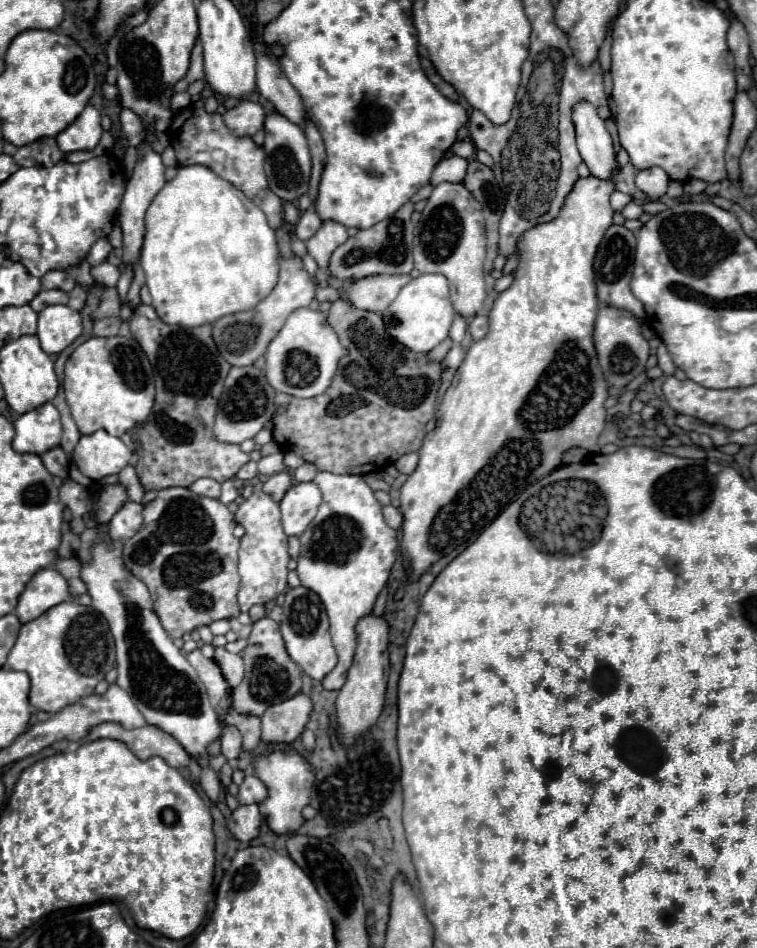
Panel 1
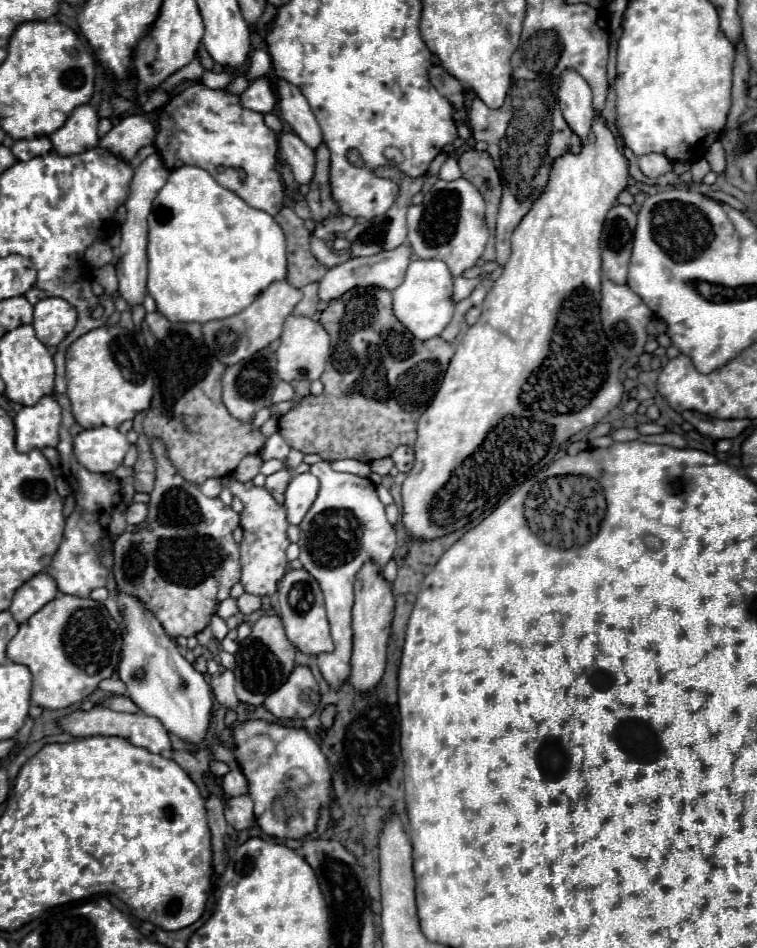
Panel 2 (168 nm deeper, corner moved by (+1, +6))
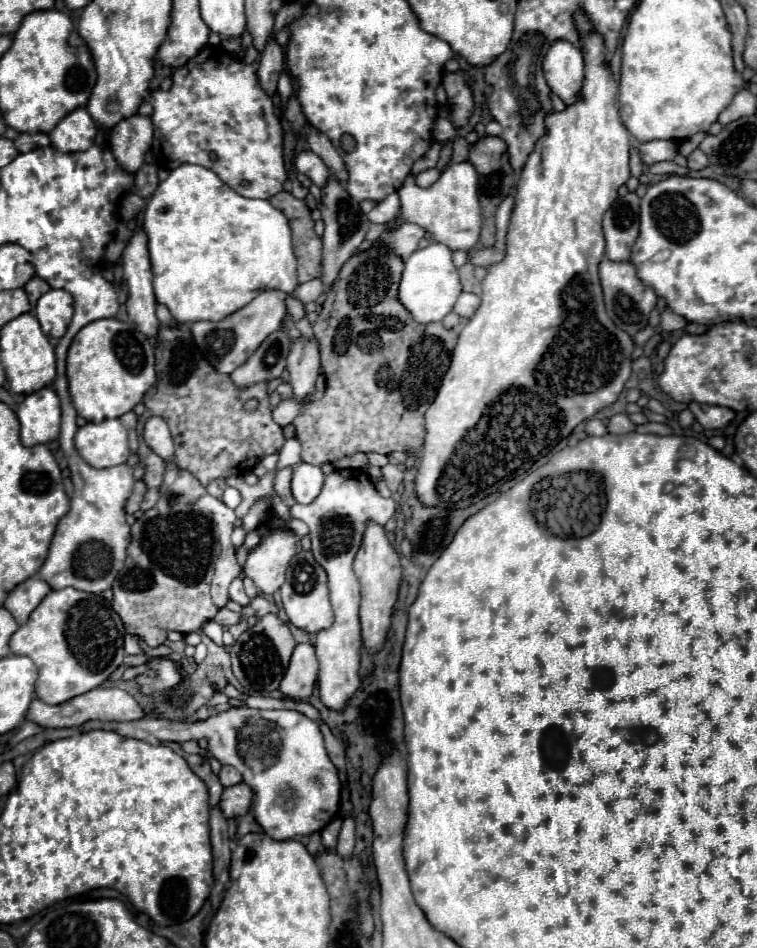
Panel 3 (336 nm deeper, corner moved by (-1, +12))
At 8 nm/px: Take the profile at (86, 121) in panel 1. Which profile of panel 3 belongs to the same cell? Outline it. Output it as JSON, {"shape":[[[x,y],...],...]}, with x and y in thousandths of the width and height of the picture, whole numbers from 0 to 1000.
{"shape":[[[100,114],[87,120],[66,139],[69,154],[79,160],[108,160],[124,152],[127,129],[114,114]]]}

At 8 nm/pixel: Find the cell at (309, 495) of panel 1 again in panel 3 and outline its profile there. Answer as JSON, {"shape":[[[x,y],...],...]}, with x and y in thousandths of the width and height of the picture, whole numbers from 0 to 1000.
{"shape":[[[394,487],[388,492],[388,502],[386,502],[386,523],[394,532],[410,532],[420,519],[425,517],[428,500],[420,492]]]}

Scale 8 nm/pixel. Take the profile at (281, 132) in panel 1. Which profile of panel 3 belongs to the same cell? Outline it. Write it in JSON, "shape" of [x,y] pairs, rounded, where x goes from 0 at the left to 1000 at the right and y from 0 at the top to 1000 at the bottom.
{"shape":[[[399,158],[391,162],[388,167],[388,175],[396,184],[404,184],[417,196],[431,194],[431,186],[436,184],[433,175],[425,171],[425,167],[420,167],[412,158]]]}

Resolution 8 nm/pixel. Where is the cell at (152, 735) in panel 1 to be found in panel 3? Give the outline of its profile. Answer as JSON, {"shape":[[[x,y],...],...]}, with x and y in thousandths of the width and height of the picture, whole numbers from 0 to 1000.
{"shape":[[[132,724],[132,726],[124,726],[114,732],[106,732],[85,743],[77,743],[77,745],[66,745],[66,743],[58,743],[55,738],[45,738],[37,747],[37,757],[55,768],[92,768],[92,766],[108,766],[116,759],[177,762],[177,759],[193,757],[193,751],[169,730],[164,730],[153,724]]]}

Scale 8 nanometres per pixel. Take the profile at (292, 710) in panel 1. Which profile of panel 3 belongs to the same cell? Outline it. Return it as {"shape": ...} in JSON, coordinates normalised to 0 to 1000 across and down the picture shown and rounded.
{"shape":[[[394,679],[388,684],[383,703],[370,719],[370,730],[388,738],[407,738],[420,717],[420,696],[412,679]]]}

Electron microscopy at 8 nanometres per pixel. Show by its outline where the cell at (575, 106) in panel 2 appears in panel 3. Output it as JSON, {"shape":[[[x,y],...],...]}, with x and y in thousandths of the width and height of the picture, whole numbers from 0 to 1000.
{"shape":[[[748,42],[732,44],[716,72],[729,97],[740,101],[748,112],[764,108],[764,99],[771,89],[771,59],[764,51]]]}

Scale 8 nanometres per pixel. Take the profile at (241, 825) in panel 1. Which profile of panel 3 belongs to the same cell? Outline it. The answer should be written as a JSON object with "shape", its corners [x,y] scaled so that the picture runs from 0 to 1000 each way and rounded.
{"shape":[[[322,825],[312,827],[312,829],[304,829],[304,831],[296,831],[293,844],[291,844],[291,852],[293,852],[296,861],[299,863],[322,861],[330,854],[333,840],[336,840],[336,835]]]}

